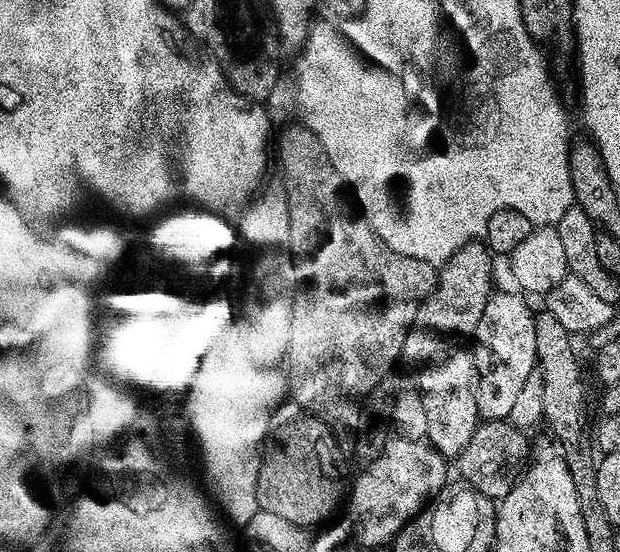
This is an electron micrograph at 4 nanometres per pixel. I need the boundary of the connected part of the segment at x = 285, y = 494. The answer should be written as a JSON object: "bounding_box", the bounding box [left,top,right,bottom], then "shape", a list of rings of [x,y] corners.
{"bounding_box":[255,402,345,530],"shape":[[[294,402],[280,404],[271,415],[269,439],[259,461],[259,477],[255,487],[255,501],[259,503],[259,511],[277,514],[277,518],[285,518],[285,522],[296,524],[298,528],[311,530],[326,525],[330,521],[327,519],[338,510],[339,503],[343,504],[345,500],[343,472],[339,469],[339,444],[335,439],[336,433],[325,422],[301,406]]]}

